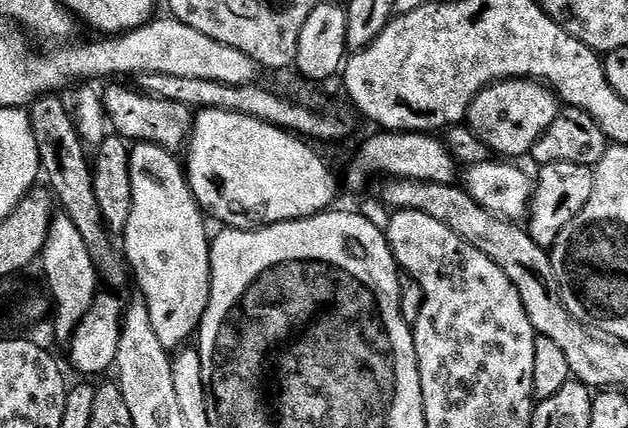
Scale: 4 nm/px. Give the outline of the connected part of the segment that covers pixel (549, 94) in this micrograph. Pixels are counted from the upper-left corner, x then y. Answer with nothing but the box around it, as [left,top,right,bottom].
[466,80,562,158]

